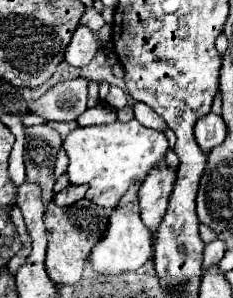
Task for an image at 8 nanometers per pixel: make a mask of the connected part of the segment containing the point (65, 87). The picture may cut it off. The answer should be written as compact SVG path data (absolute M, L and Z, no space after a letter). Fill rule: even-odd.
M81 76L59 82L27 108L29 112L35 112L45 120L55 122L77 120L77 116L83 114L87 108L87 84L89 80Z

